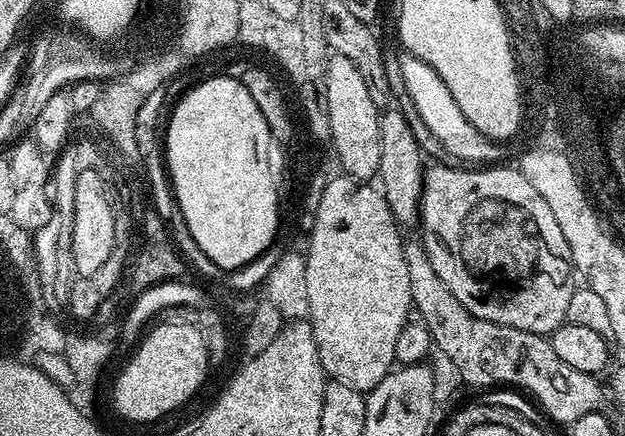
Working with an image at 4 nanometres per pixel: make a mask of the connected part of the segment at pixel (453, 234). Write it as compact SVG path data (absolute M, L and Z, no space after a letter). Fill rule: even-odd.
M437 165L426 168L425 186L421 192L421 216L419 218L419 234L421 244L425 247L427 259L431 259L431 267L435 267L435 275L447 283L447 291L467 307L471 315L479 319L487 319L491 323L499 323L503 327L515 327L519 331L552 335L559 326L566 324L567 303L571 303L571 295L575 288L575 270L571 264L573 256L571 247L567 247L567 239L563 239L563 230L555 219L551 207L547 207L547 199L530 187L526 181L518 176L516 171L502 167L457 167L452 169L449 165Z

